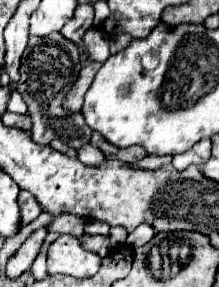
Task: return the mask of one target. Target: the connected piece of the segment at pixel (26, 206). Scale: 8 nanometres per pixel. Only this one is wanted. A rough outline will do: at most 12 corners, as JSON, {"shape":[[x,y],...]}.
{"shape":[[20,190],[20,226],[36,220],[42,212],[36,198]]}

